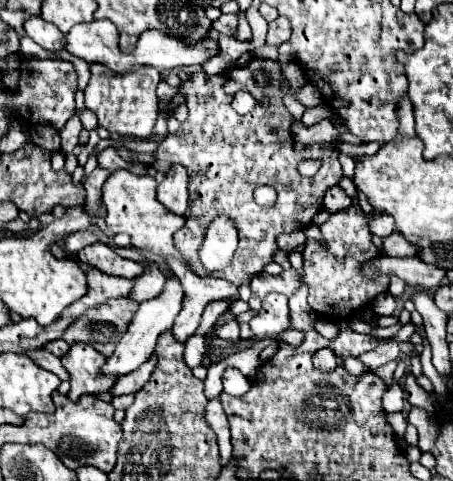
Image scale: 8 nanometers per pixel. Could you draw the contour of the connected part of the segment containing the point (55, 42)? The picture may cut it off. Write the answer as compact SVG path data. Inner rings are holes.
M32 14L30 18L26 18L24 30L26 30L26 34L28 34L36 44L40 44L40 46L46 48L46 50L62 50L62 48L64 48L62 32L60 32L54 24L46 22L40 14Z

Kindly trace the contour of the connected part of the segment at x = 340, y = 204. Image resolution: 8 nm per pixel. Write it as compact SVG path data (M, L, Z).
M339 185L332 186L330 190L326 190L326 196L323 198L323 207L336 214L338 210L344 210L352 204L352 198L340 188Z

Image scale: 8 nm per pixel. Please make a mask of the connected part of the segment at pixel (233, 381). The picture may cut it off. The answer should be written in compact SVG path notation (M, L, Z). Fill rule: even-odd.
M232 366L224 370L222 382L224 382L224 392L232 394L232 396L242 396L242 394L246 394L250 390L248 378L240 370L236 370Z

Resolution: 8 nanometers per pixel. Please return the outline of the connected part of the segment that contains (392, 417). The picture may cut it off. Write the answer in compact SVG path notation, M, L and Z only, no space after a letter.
M396 412L396 414L386 414L386 416L388 416L388 422L390 422L390 426L394 428L394 432L396 432L398 440L400 440L400 442L406 442L406 440L404 440L404 432L406 432L408 422L406 422L406 418L402 416L402 412Z

